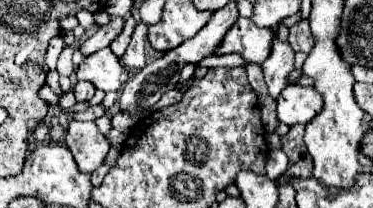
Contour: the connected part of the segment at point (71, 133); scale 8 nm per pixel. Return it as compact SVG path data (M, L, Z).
M70 121L66 133L66 147L72 151L78 167L92 173L110 151L108 139L98 131L94 121Z

